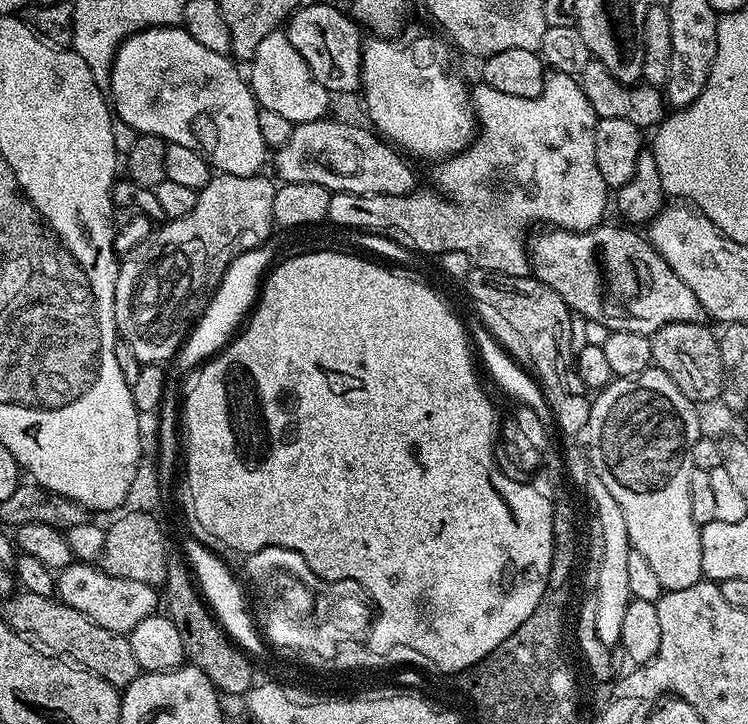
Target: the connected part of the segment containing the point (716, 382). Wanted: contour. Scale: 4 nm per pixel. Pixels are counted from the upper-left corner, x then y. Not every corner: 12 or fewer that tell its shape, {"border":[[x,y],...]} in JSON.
{"border":[[670,322],[650,337],[653,365],[693,402],[724,390],[707,323]]}

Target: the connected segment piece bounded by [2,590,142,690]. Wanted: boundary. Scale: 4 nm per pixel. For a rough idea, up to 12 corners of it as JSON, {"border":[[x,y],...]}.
{"border":[[20,590],[3,623],[123,690],[142,669],[125,633]]}

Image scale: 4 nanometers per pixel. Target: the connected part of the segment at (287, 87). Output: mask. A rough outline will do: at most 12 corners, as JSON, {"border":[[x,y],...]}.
{"border":[[287,31],[266,34],[250,61],[260,108],[293,125],[319,120],[330,93],[292,55]]}

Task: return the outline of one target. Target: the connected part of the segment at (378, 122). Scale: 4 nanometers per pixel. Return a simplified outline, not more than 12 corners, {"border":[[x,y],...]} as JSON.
{"border":[[365,39],[371,127],[409,157],[463,152],[478,128],[449,45]]}

